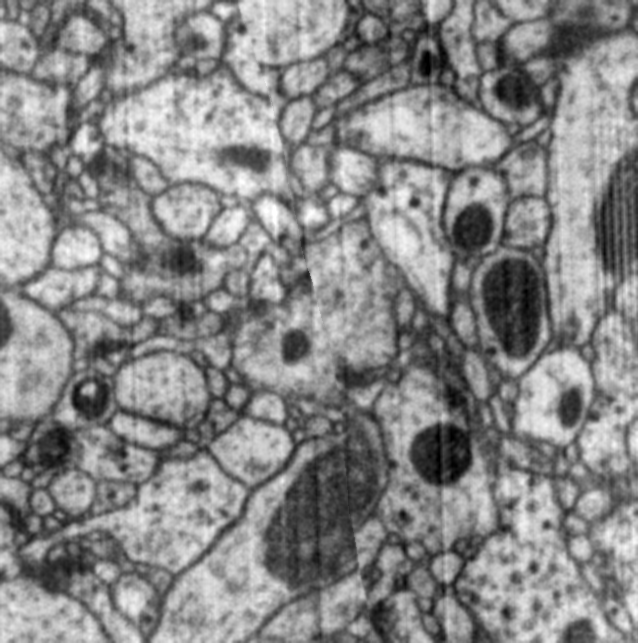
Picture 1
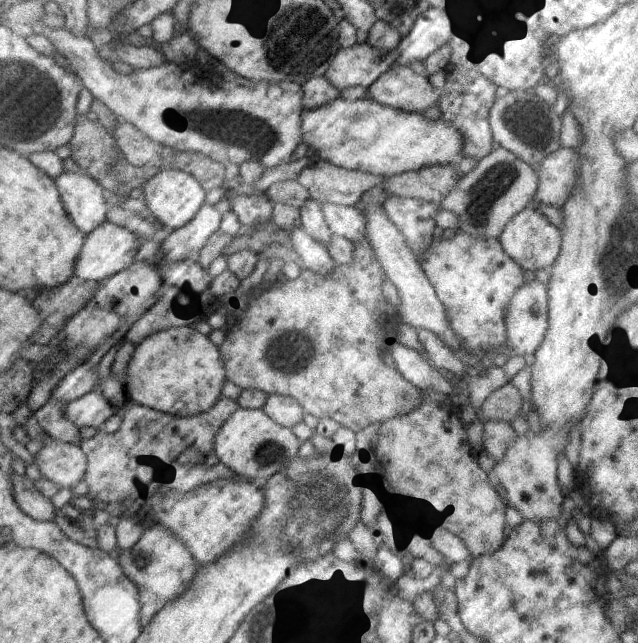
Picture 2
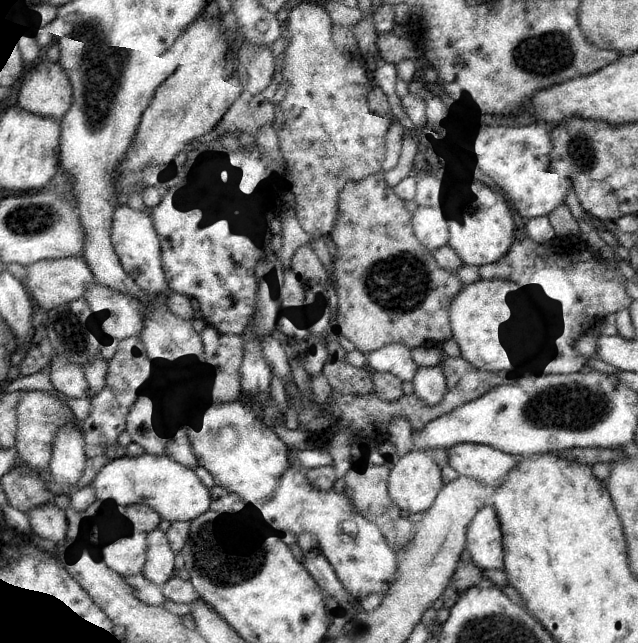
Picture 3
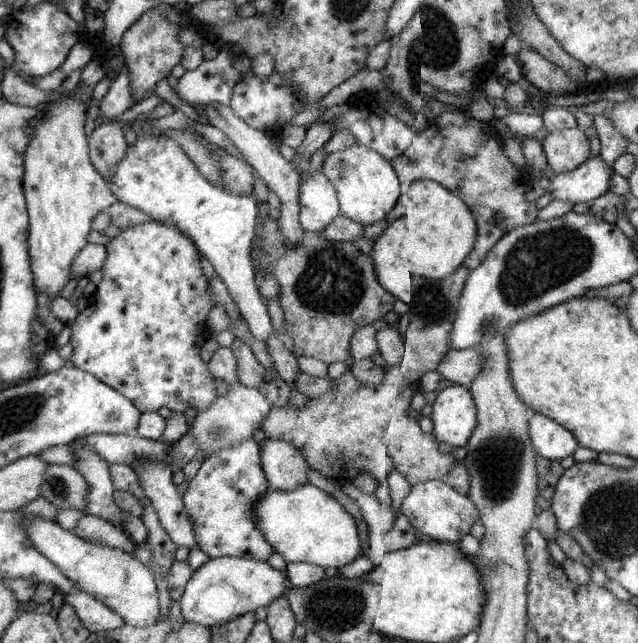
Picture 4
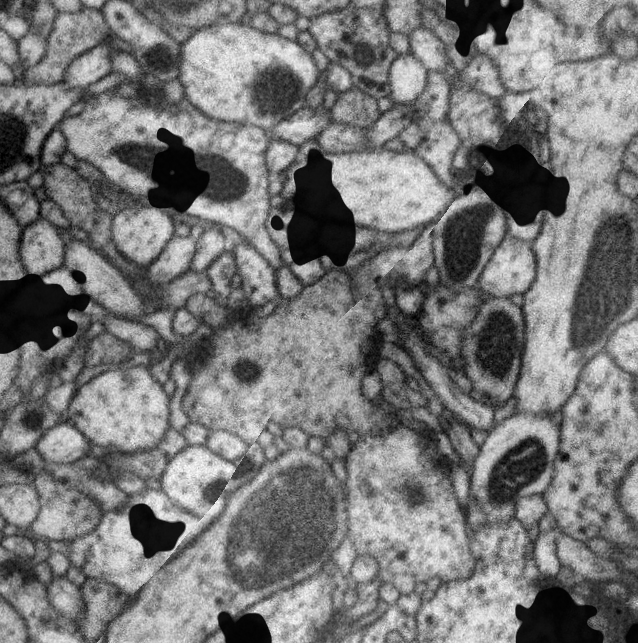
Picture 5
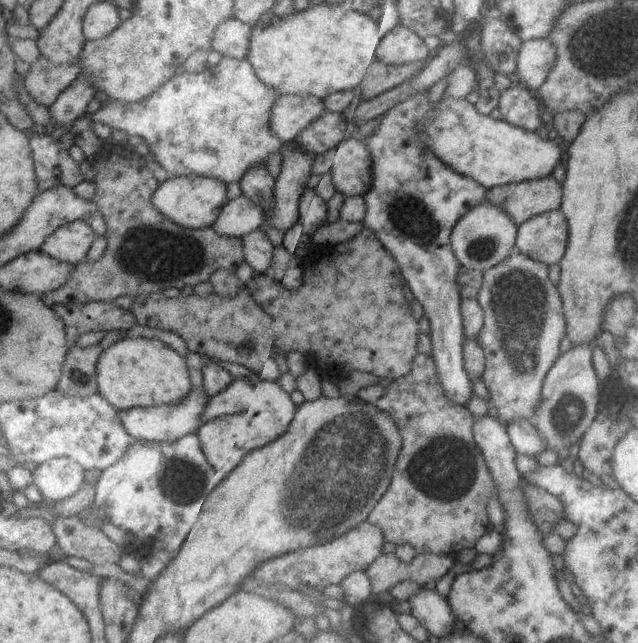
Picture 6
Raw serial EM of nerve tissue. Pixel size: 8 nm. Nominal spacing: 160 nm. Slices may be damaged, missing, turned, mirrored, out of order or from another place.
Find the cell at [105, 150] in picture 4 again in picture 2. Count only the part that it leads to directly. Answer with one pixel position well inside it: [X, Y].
[497, 436]

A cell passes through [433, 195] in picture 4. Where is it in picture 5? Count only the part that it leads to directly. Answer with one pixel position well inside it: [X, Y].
[126, 410]

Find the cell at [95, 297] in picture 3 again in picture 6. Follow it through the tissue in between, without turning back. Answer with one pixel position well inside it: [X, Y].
[486, 235]

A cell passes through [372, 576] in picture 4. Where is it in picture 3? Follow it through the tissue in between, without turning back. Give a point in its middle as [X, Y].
[315, 563]

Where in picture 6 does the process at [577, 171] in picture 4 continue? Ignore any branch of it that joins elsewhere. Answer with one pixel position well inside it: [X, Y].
[164, 423]

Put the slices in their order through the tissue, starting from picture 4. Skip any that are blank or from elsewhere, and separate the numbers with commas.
4, 3, 2, 5, 1, 6

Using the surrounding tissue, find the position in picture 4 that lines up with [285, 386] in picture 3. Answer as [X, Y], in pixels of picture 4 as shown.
[288, 437]

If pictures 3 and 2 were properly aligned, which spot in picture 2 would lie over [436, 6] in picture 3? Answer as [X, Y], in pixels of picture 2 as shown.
[385, 616]

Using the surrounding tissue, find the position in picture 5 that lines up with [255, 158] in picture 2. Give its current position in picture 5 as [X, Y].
[220, 200]

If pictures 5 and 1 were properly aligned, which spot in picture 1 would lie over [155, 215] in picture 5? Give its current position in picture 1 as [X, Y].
[194, 192]

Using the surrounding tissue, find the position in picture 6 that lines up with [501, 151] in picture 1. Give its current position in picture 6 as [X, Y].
[520, 164]

